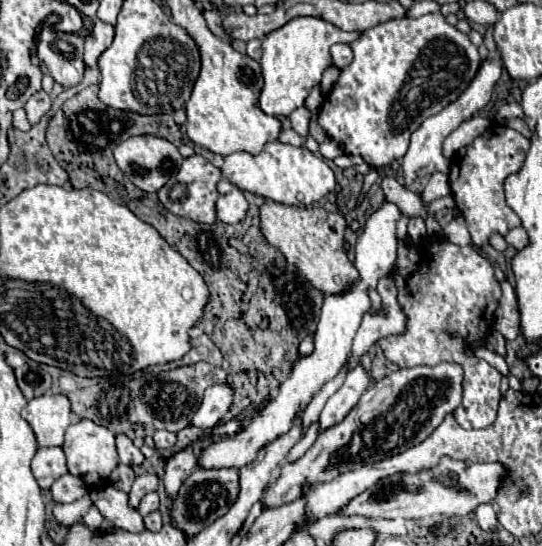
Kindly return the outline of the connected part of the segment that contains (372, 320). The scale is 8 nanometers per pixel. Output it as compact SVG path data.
M390 276L378 282L378 294L382 296L382 308L376 312L366 312L366 316L362 318L358 334L354 336L352 354L348 358L348 370L354 370L360 364L362 356L376 340L384 336L402 334L406 330L406 316L400 304L396 302L396 286Z

